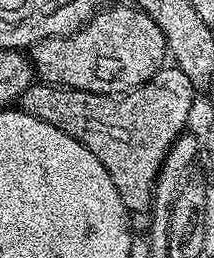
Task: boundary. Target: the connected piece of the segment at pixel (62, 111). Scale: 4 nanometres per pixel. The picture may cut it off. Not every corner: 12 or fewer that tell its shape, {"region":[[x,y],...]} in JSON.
{"region":[[166,65],[126,95],[34,81],[19,109],[75,137],[148,212],[193,82]]}

